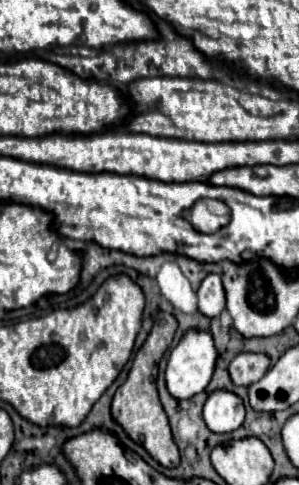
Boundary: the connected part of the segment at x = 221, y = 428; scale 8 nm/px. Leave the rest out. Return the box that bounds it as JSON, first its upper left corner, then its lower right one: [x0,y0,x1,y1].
[204,390,246,434]

